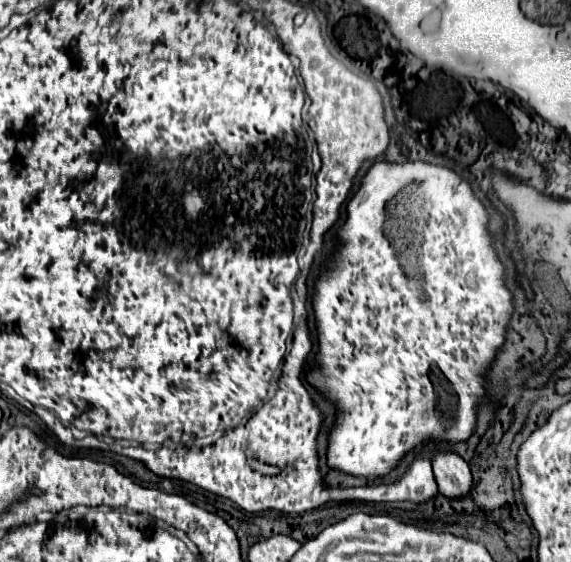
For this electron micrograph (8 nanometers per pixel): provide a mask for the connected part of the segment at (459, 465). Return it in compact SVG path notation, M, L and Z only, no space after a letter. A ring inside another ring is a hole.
M435 453L433 473L439 483L439 491L449 499L461 499L469 495L473 477L469 465L455 453Z

